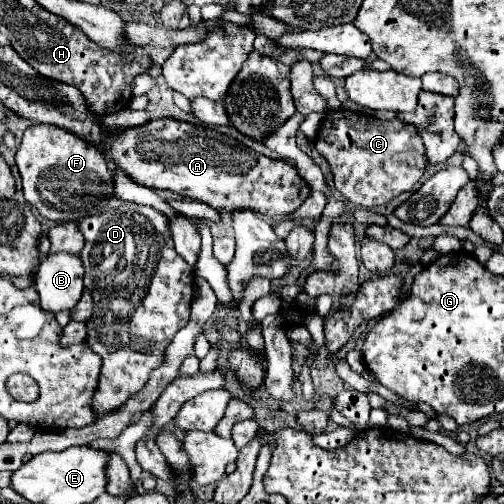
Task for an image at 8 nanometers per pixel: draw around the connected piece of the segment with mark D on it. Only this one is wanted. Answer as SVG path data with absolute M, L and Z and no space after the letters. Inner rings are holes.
M132 204L130 208L134 208L134 212L104 212L100 216L86 216L84 220L78 220L80 232L86 238L86 246L80 252L86 268L84 286L92 292L96 308L92 320L88 322L86 342L102 356L104 362L94 396L98 416L116 410L146 384L152 368L160 366L168 340L172 340L172 336L188 322L188 308L194 296L194 272L174 252L166 216L148 206ZM118 292L136 292L136 298L124 298Z

